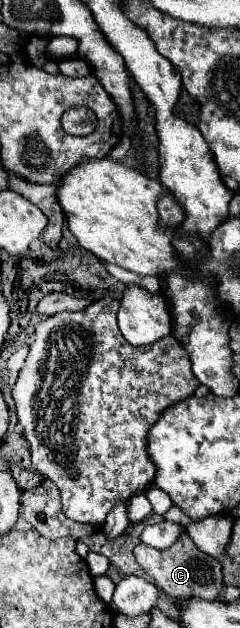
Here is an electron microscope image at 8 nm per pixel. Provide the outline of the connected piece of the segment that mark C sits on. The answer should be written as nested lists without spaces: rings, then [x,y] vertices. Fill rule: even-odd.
[[[185,531],[179,535],[179,539],[171,547],[167,547],[163,551],[139,543],[133,549],[133,553],[135,553],[137,563],[155,581],[155,585],[161,587],[175,601],[193,599],[193,597],[213,601],[213,599],[219,597],[219,593],[223,589],[223,575],[221,575],[219,561],[205,555],[205,553],[201,553],[199,549],[195,549],[195,545],[189,543],[189,535]]]

